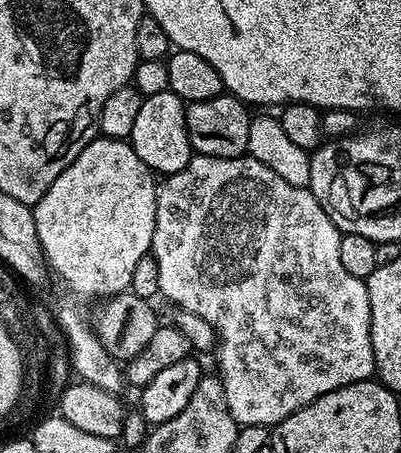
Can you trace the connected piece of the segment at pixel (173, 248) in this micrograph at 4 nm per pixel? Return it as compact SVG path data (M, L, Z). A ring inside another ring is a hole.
M250 154L237 158L213 158L212 156L192 155L190 162L180 170L172 172L167 180L158 185L155 197L155 229L150 255L155 256L155 280L159 283L159 292L167 300L175 303L176 309L183 309L205 319L218 336L217 353L219 352L219 369L217 375L223 384L225 402L229 406L229 414L236 424L262 424L274 426L280 424L289 414L309 406L317 398L329 394L333 390L341 390L353 382L369 380L375 376L375 359L373 358L373 342L371 341L371 319L369 318L369 294L364 281L353 278L353 274L345 271L341 263L341 233L329 214L317 202L310 187L298 188L289 186L281 174L273 174L269 166L257 162Z

